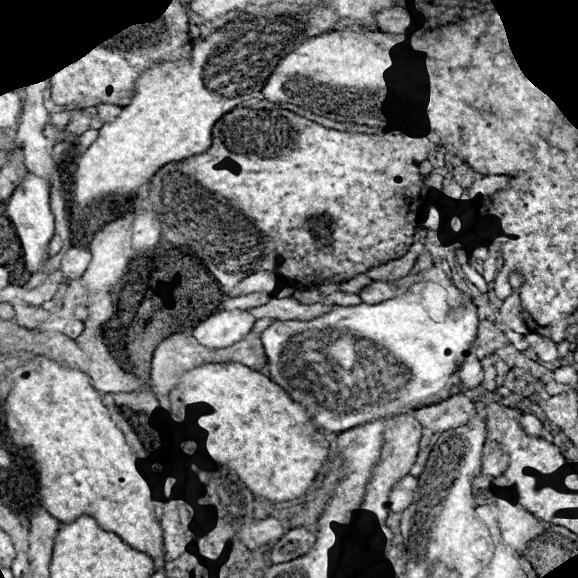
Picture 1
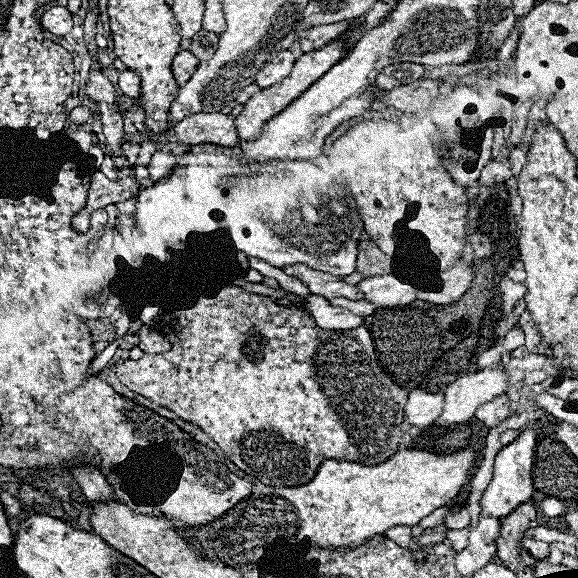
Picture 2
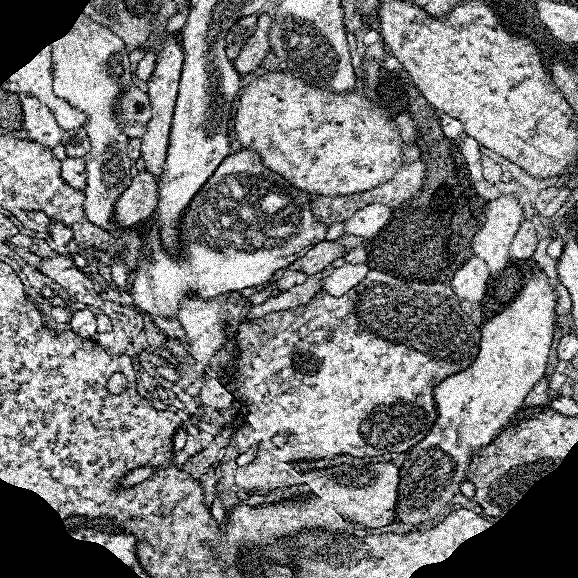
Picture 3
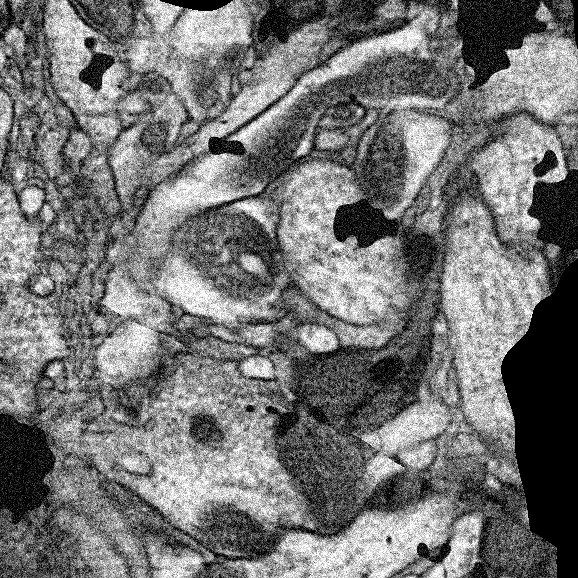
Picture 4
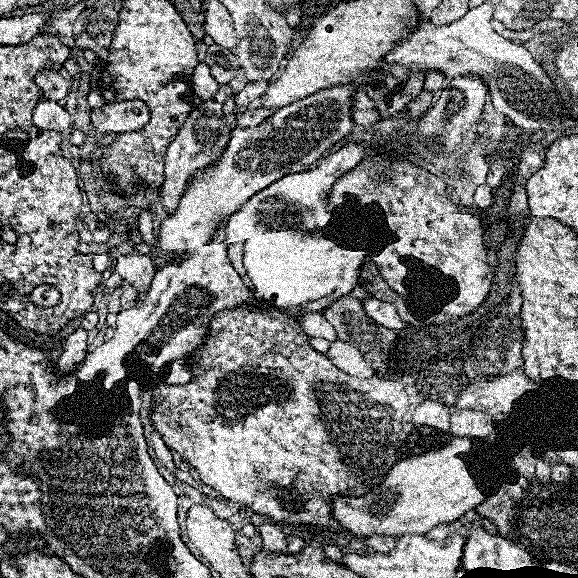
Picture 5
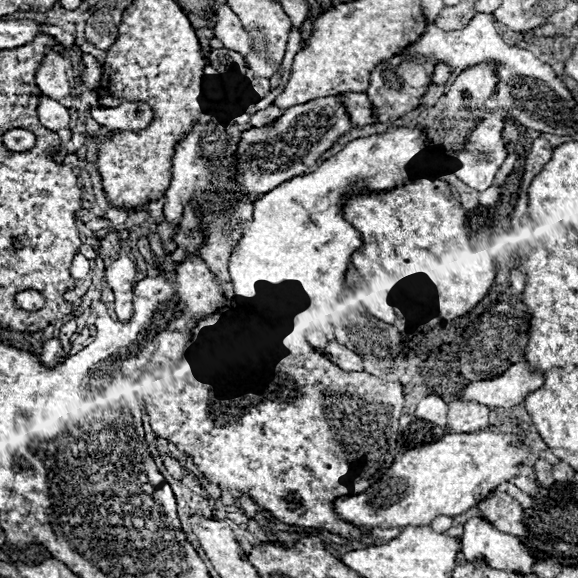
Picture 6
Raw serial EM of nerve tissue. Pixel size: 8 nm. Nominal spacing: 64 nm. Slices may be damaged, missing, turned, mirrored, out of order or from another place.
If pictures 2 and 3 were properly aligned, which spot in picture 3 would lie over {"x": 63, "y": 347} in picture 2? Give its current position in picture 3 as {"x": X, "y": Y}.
{"x": 182, "y": 502}

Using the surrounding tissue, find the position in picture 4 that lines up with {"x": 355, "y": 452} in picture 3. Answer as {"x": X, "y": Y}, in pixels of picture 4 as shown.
{"x": 180, "y": 523}

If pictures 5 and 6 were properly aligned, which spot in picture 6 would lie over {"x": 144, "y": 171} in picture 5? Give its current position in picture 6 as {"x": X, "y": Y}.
{"x": 148, "y": 174}

